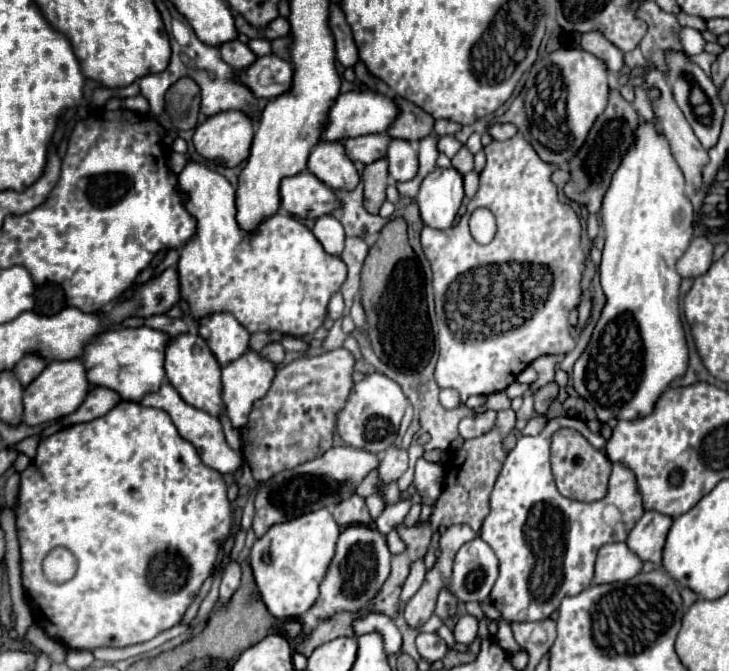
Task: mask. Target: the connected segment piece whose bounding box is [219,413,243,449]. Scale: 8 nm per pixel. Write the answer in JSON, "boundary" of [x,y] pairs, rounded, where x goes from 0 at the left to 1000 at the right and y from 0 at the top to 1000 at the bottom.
{"boundary":[[[306,615],[306,618],[300,618],[300,627],[303,627],[303,633],[306,633],[306,645],[309,645],[309,654],[311,654],[311,660],[314,660],[314,666],[317,669],[331,669],[331,645],[328,645],[328,639],[317,639],[317,630],[314,630],[314,624],[311,624],[311,618]]]}

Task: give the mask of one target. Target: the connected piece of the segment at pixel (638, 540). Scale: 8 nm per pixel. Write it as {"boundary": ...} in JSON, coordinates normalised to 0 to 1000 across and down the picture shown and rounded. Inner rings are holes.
{"boundary":[[[885,762],[882,770],[866,788],[857,809],[882,839],[893,836],[907,845],[907,827],[920,779],[923,773],[915,768],[907,768],[901,762]]]}

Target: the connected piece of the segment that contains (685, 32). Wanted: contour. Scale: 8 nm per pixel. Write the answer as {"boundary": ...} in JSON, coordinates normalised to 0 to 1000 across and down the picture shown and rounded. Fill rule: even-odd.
{"boundary":[[[934,40],[929,49],[929,58],[931,58],[931,64],[942,82],[956,82],[964,76],[967,58],[962,55],[959,46],[953,46],[948,40]]]}

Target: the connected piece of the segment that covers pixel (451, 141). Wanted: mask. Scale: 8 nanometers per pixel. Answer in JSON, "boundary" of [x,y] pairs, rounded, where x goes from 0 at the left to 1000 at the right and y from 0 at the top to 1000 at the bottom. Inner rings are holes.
{"boundary":[[[610,201],[610,204],[599,207],[599,222],[602,222],[605,228],[610,228],[613,234],[621,234],[621,231],[632,222],[632,213],[630,213],[621,201]]]}

